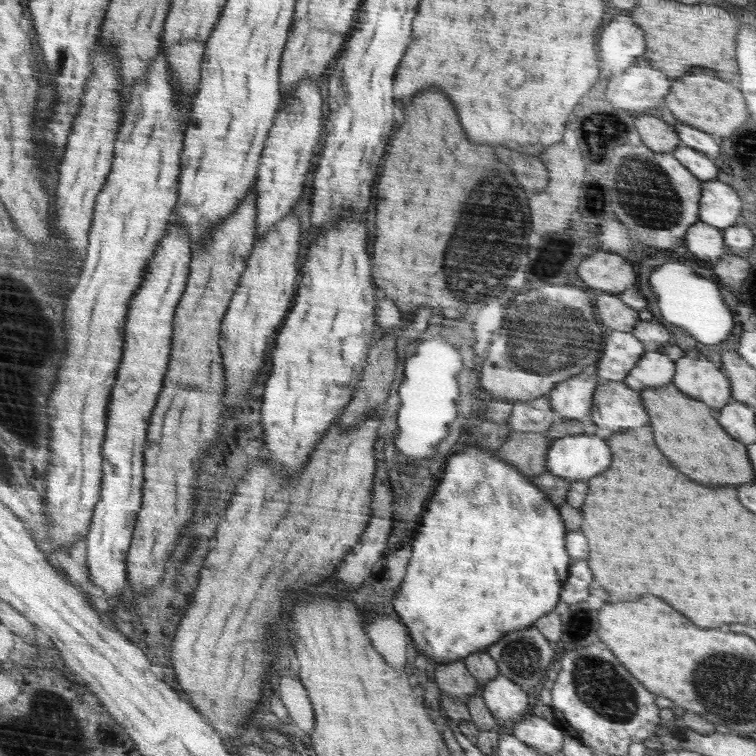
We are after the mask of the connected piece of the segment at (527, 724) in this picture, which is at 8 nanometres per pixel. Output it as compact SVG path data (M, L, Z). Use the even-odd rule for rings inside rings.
M534 713L525 714L524 718L517 720L509 730L518 740L523 740L528 747L536 748L546 755L562 752L563 731L554 726L554 723L538 717Z

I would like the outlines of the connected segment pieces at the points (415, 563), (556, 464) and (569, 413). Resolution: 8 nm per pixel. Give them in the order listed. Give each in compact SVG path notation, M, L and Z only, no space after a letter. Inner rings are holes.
M472 441L468 442L468 447L463 451L453 454L447 462L446 472L443 474L444 478L440 480L438 490L434 494L436 500L432 500L425 507L424 516L421 516L420 525L413 538L413 549L408 561L407 572L391 600L396 614L406 625L418 654L433 658L436 664L443 661L457 660L458 658L464 659L476 652L485 652L490 645L498 642L509 632L533 626L545 613L550 613L556 608L564 588L564 582L569 577L566 568L570 568L570 558L568 558L570 554L566 552L566 542L564 542L567 534L566 527L560 516L558 506L552 503L552 499L546 491L541 490L518 467L512 466L506 459L499 458L496 451L484 450L481 446L475 446ZM474 508L486 508L486 514L474 514Z
M566 435L555 439L546 458L546 472L568 480L588 480L602 474L612 460L606 439L599 435Z
M593 371L570 377L547 394L552 412L557 412L564 420L584 418L594 406L598 386L598 374Z

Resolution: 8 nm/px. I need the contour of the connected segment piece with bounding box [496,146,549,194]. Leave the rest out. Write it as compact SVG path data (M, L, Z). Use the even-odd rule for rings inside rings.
M496 146L496 156L500 160L506 160L508 168L514 172L514 178L520 180L524 190L530 193L539 193L549 183L549 171L547 166L538 156L522 156L518 152L512 152L504 146Z

